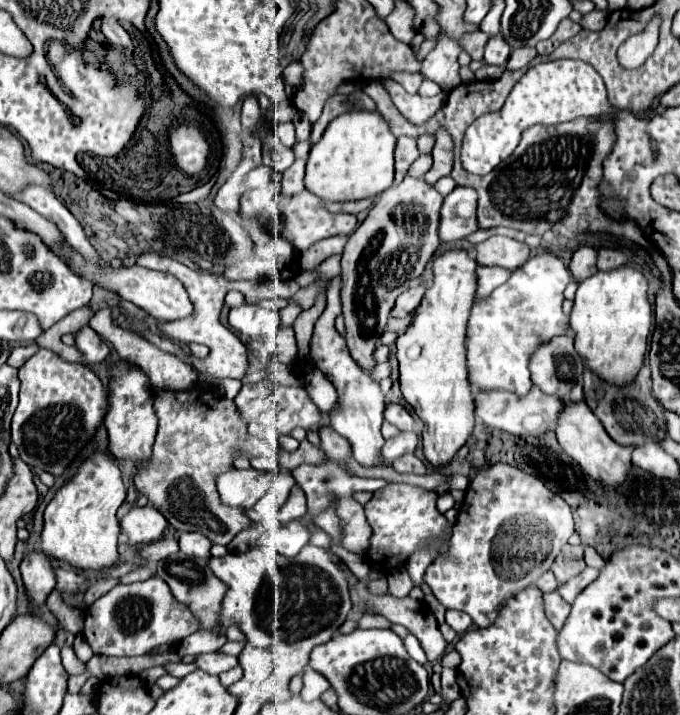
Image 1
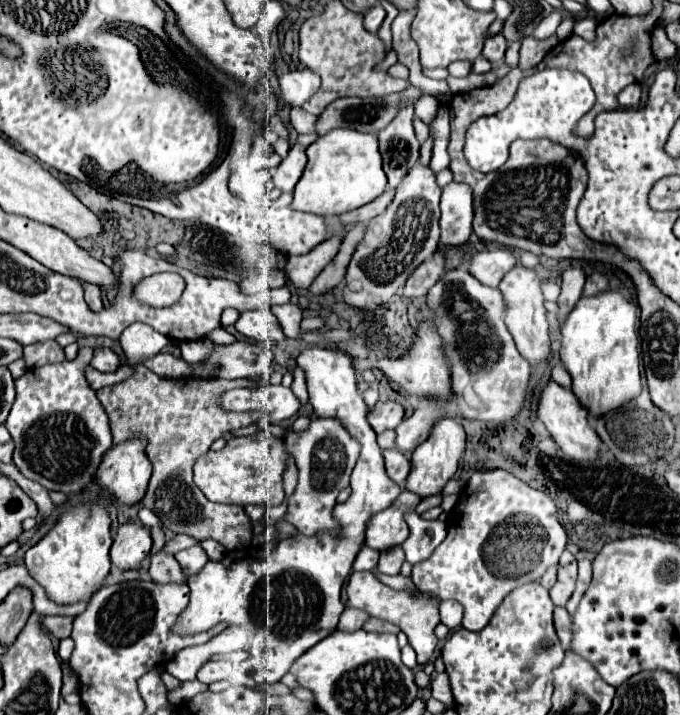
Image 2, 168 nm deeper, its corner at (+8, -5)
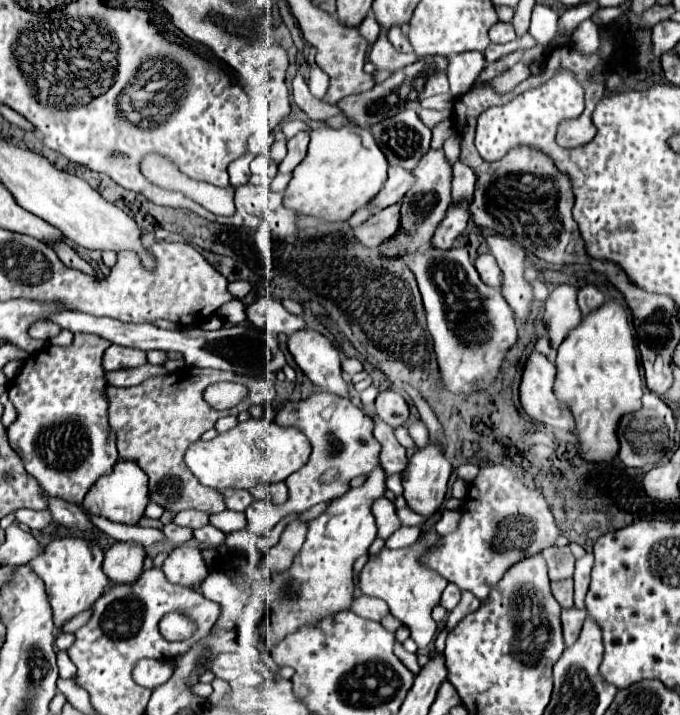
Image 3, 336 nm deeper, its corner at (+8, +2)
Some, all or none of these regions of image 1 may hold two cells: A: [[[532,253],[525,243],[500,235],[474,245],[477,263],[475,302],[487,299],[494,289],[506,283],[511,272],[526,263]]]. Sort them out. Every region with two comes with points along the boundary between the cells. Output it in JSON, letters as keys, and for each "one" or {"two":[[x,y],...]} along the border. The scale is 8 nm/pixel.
{"A":{"two":[[477,265],[501,266],[510,272]]}}

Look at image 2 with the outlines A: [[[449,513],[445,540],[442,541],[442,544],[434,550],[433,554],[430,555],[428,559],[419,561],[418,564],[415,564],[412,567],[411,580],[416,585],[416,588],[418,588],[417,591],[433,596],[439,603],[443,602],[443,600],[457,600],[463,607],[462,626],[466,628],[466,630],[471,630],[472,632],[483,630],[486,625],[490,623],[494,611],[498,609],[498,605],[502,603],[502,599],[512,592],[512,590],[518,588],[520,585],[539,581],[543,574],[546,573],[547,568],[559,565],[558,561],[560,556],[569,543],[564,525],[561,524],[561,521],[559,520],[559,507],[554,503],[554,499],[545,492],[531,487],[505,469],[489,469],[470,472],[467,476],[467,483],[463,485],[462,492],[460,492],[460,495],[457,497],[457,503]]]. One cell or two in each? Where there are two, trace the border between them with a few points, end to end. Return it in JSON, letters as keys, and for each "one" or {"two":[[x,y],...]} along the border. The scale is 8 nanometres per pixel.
{"A":"one"}

